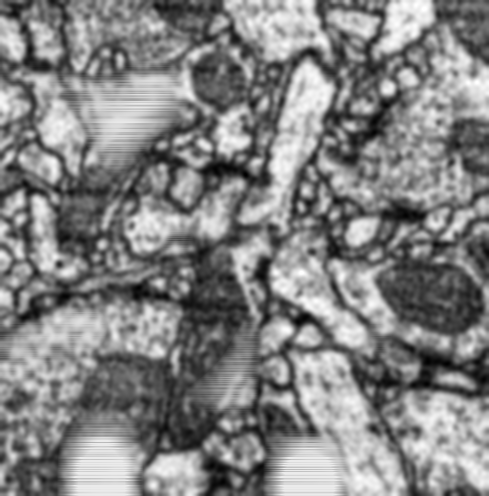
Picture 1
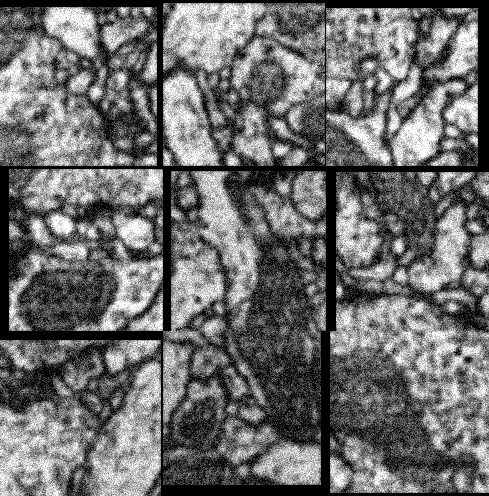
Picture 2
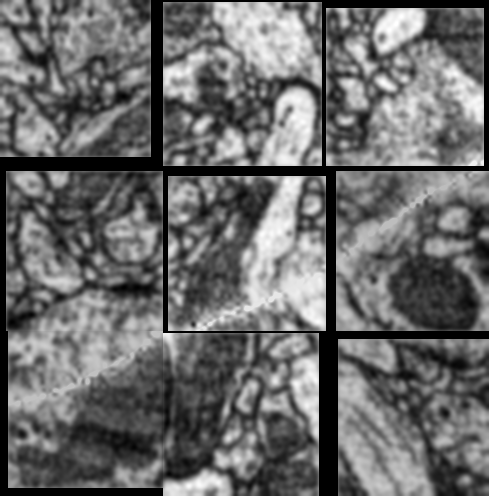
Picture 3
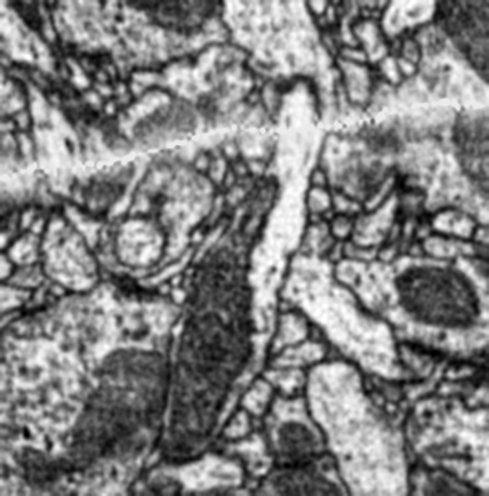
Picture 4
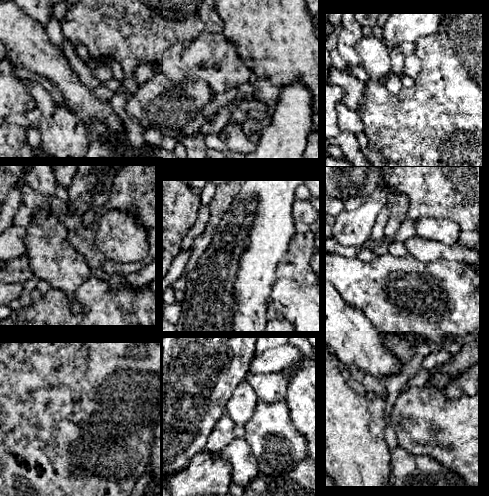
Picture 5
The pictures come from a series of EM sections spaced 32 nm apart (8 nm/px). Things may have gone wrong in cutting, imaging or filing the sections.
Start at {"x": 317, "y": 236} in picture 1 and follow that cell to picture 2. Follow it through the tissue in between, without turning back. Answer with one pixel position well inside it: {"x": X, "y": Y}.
{"x": 196, "y": 282}

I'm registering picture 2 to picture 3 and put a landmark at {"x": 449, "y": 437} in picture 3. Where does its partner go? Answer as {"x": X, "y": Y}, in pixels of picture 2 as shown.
{"x": 66, "y": 447}

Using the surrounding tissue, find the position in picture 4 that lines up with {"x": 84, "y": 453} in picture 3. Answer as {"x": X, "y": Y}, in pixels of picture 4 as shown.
{"x": 82, "y": 449}

